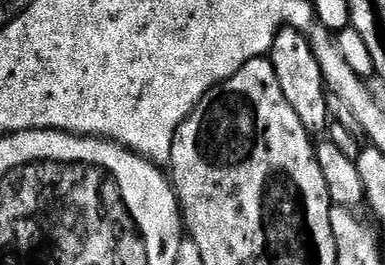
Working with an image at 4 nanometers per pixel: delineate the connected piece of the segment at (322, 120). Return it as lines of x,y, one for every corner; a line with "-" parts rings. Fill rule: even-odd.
282,29
276,35
268,56
272,68
276,70
280,88
284,91
284,99
288,99
288,104
292,106
292,111
296,111
300,123
304,123
304,127
312,135
325,134
332,120
326,102
328,90
324,83
324,71
320,71
320,63
316,63
309,36
301,29

